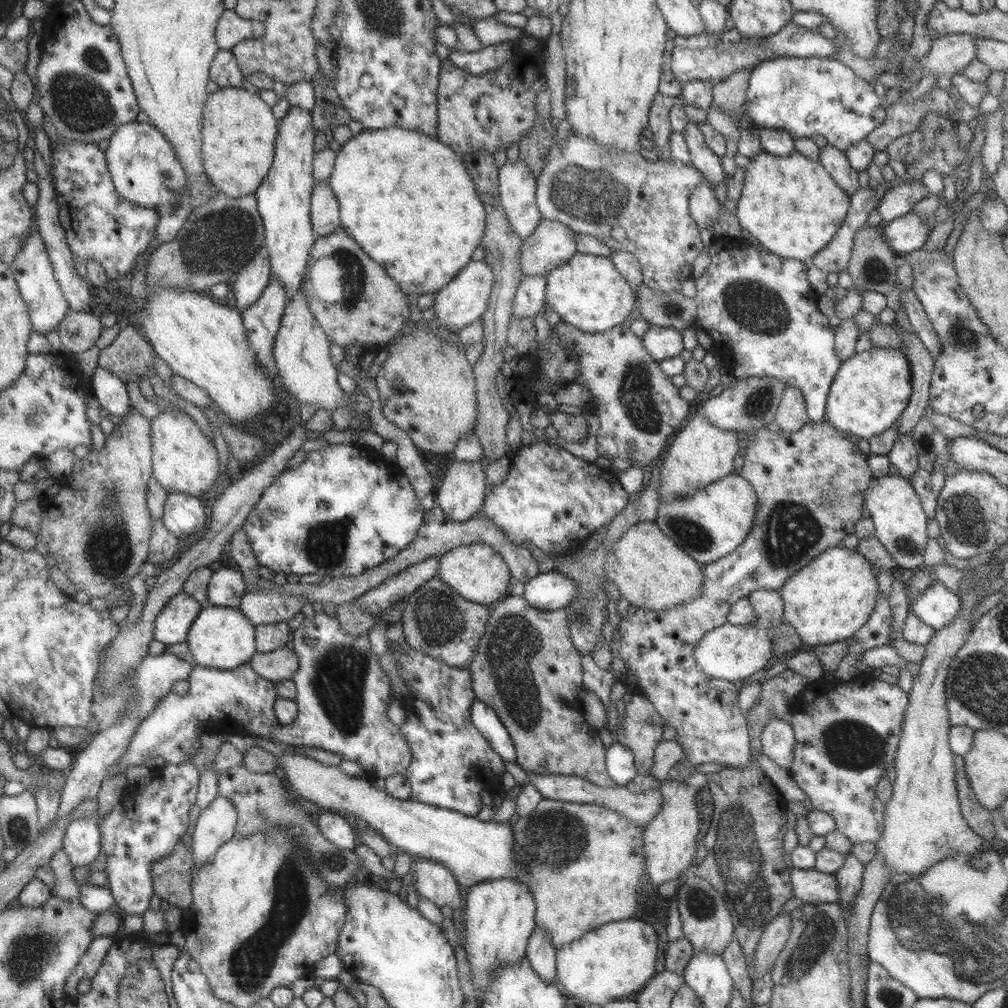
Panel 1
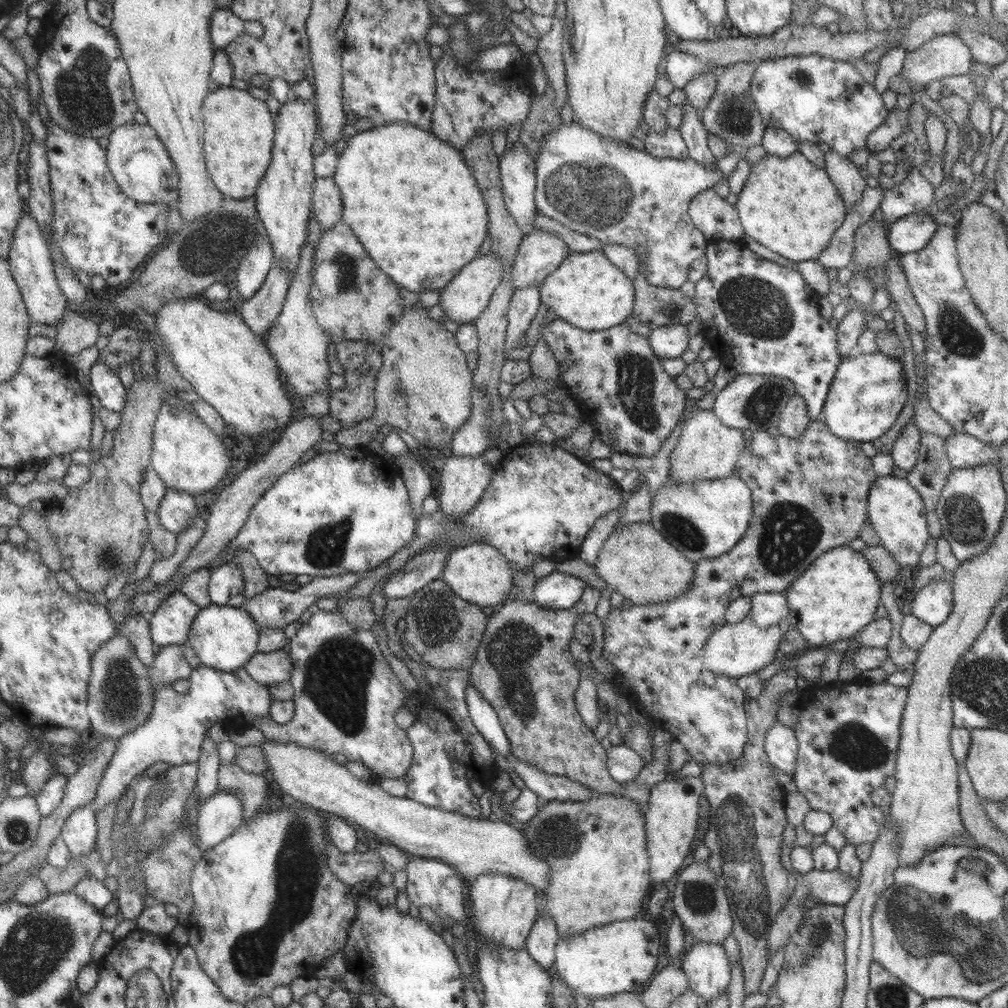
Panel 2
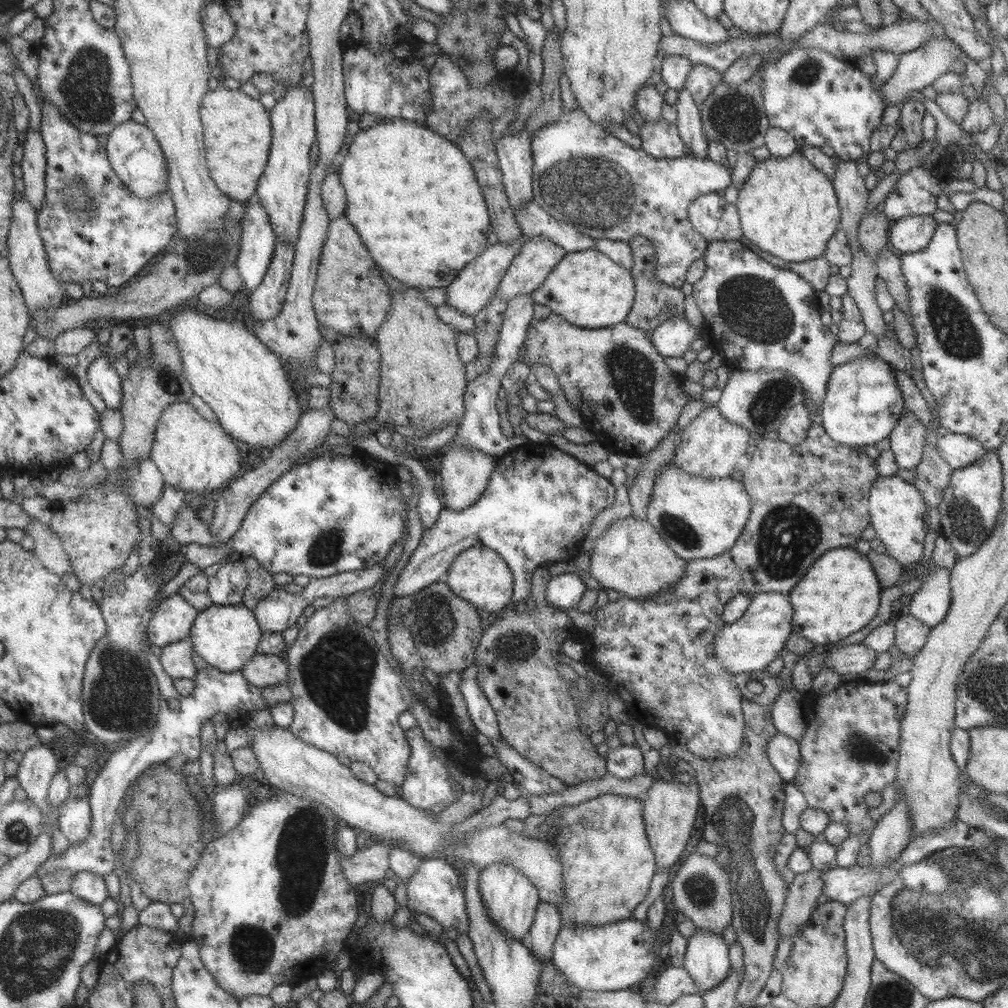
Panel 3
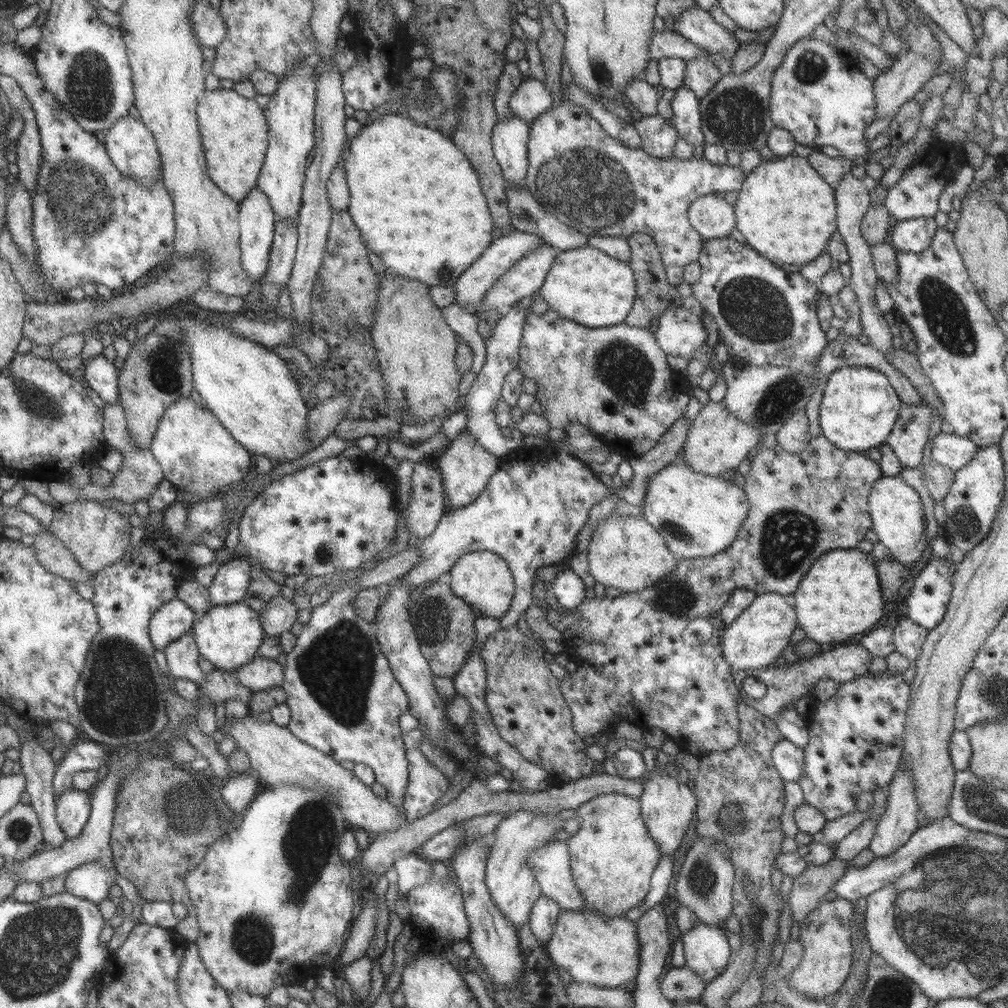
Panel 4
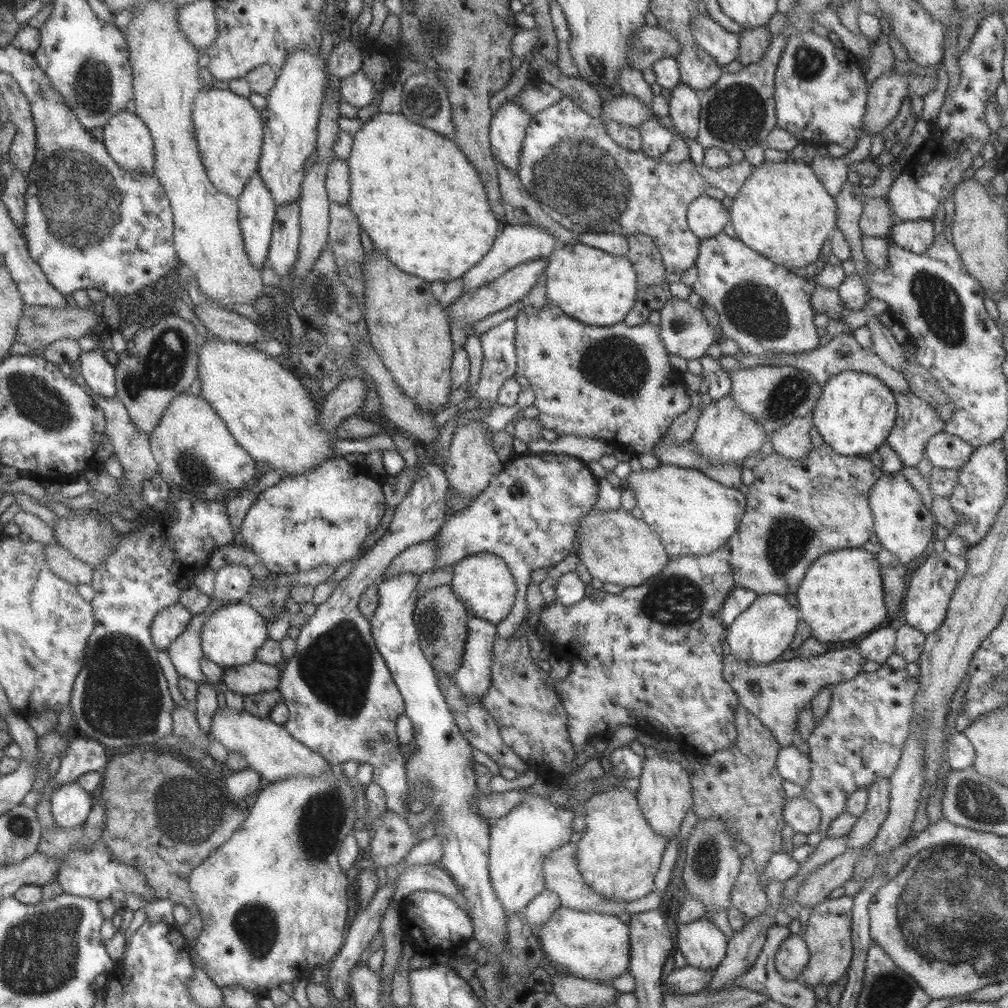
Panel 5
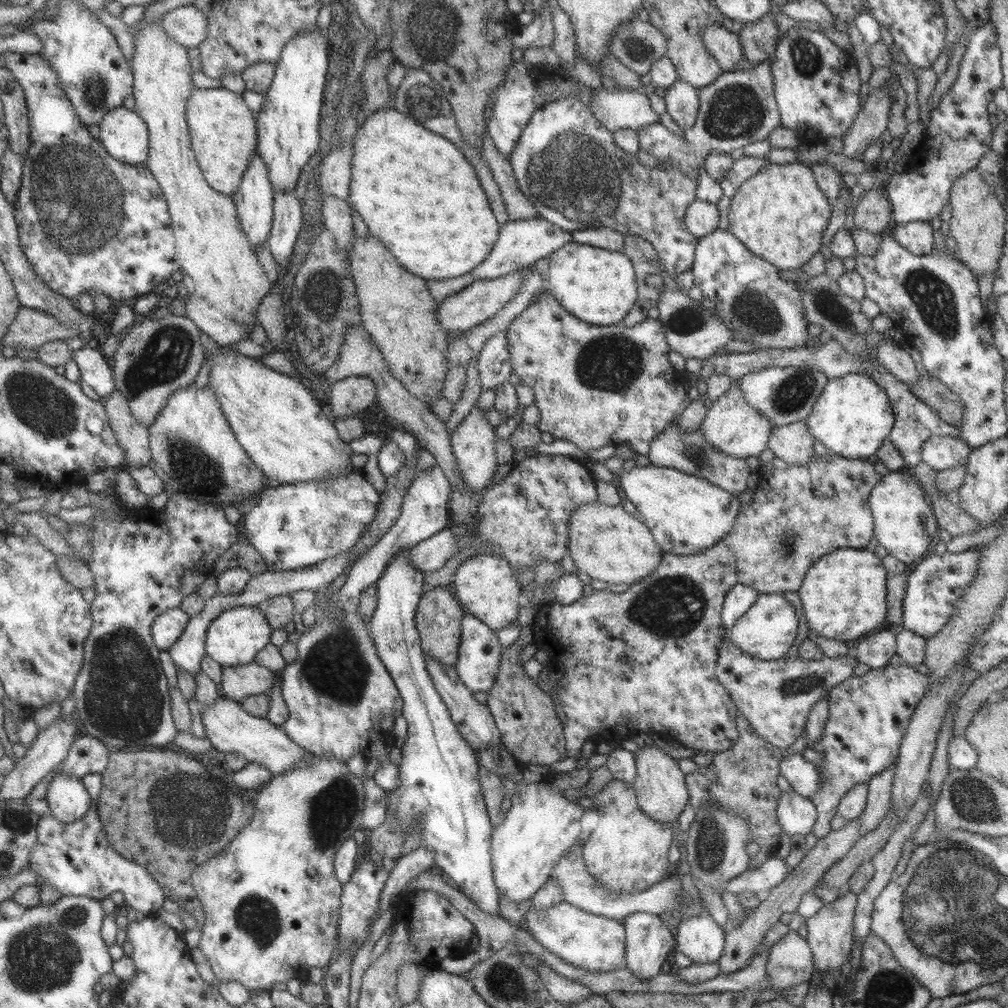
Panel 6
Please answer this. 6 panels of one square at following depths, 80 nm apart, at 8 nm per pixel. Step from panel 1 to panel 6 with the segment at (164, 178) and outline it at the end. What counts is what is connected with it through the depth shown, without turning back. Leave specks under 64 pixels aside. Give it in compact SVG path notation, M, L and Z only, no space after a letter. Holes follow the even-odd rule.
M123 105L112 108L103 115L98 127L98 141L112 157L125 164L144 164L148 130L136 112Z

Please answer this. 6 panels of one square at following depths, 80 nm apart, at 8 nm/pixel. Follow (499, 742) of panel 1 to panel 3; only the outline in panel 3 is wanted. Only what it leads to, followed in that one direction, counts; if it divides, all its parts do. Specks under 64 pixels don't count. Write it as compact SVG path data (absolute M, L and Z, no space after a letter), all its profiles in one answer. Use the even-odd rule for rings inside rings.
M477 665L460 672L459 692L464 698L466 709L475 730L491 741L503 741L499 734L495 713L477 682Z

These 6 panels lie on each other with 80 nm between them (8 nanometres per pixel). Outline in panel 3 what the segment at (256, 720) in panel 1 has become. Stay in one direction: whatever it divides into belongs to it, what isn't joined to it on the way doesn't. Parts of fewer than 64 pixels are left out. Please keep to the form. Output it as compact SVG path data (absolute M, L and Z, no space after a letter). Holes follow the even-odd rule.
M147 638L142 642L142 651L147 655L148 668L156 679L159 693L159 710L156 712L156 724L148 728L141 736L125 740L123 747L113 750L103 767L95 772L89 784L87 802L90 806L90 827L87 836L78 843L68 844L60 855L49 855L35 870L35 874L43 875L51 871L69 871L69 873L93 872L105 876L114 874L114 851L111 849L111 824L115 820L119 802L126 794L126 789L137 775L149 765L167 762L175 754L183 754L192 762L200 754L201 723L210 719L216 712L226 714L237 710L241 716L247 712L267 708L263 702L260 689L245 681L240 671L220 672L212 666L195 673L194 689L189 696L179 695L172 685L172 679L161 670L160 660L149 651Z

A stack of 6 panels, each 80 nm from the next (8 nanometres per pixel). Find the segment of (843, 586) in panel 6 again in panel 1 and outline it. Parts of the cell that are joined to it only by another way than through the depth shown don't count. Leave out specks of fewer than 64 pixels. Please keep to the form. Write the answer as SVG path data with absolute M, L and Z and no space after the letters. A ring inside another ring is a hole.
M855 548L825 549L778 589L783 599L782 620L795 629L803 643L811 646L849 639L874 609L878 595L874 569Z

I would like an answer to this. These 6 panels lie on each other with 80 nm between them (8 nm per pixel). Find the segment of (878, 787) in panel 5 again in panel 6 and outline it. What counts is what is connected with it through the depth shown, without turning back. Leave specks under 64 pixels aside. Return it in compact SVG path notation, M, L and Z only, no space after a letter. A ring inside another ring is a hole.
M891 763L880 773L868 780L866 805L860 814L860 836L873 830L889 810L892 796L892 780L894 779L895 763Z

